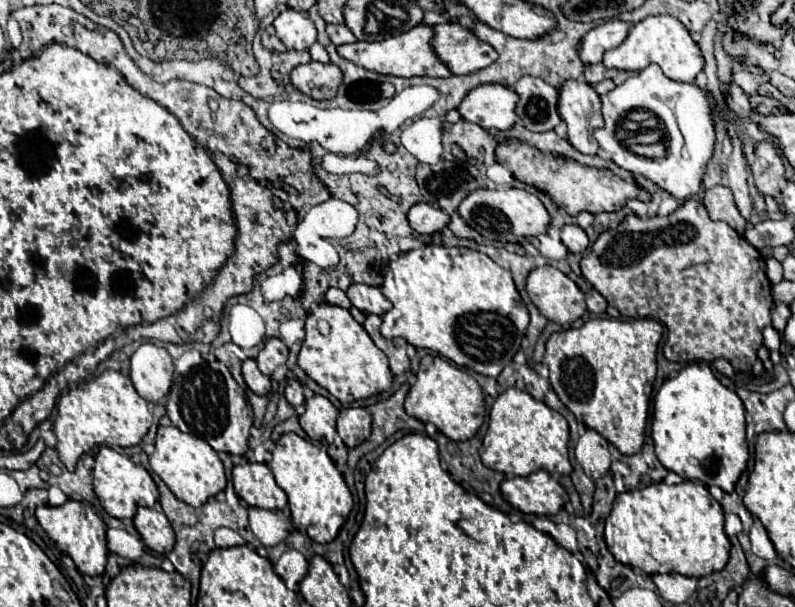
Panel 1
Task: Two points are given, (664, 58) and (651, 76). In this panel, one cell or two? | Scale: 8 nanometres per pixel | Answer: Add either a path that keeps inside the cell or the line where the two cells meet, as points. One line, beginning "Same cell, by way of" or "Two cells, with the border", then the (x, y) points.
Two cells, with the border (628, 74), (646, 69), (651, 64), (656, 64), (668, 79), (680, 83), (693, 83)

